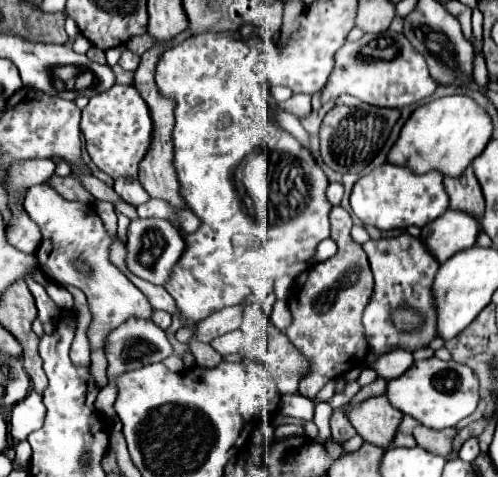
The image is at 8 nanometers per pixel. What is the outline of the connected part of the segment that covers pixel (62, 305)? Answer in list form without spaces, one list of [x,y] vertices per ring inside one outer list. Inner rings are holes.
[[[47,283],[47,285],[45,285],[45,291],[47,291],[47,295],[53,299],[53,303],[55,303],[59,309],[71,311],[71,307],[73,307],[73,297],[71,297],[71,293],[69,293],[65,287],[57,287],[57,283]]]

